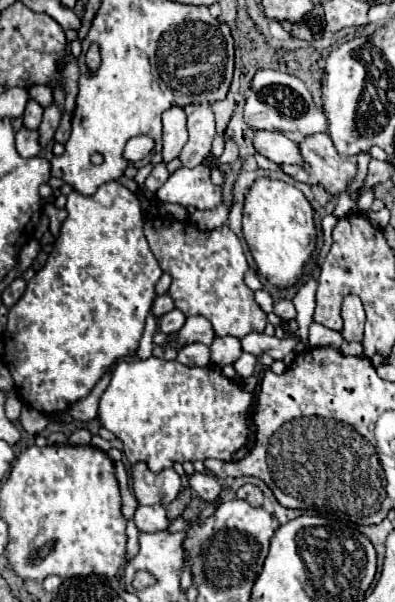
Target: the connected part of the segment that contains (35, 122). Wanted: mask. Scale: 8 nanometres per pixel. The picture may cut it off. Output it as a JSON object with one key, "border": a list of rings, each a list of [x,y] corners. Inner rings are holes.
{"border":[[[31,99],[27,103],[25,113],[23,113],[23,125],[25,125],[25,129],[35,131],[39,127],[39,123],[41,123],[41,117],[43,117],[43,107]]]}

